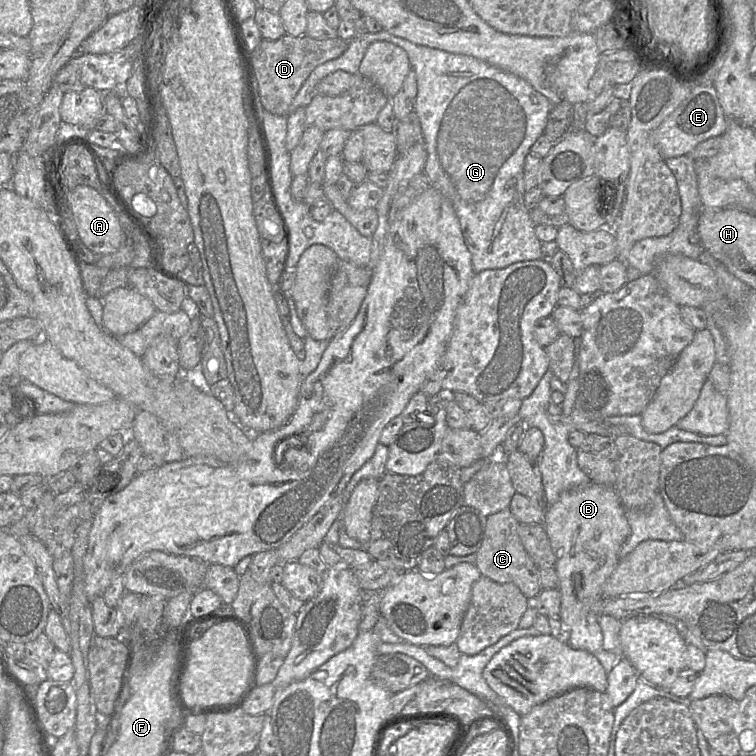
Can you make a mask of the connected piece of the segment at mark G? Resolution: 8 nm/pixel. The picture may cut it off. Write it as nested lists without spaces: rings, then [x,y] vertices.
[[[386,30],[367,32],[351,39],[341,56],[314,68],[294,97],[291,111],[306,107],[317,93],[317,84],[327,75],[337,70],[357,73],[367,48],[375,41],[391,42],[404,49],[411,68],[416,73],[417,95],[413,111],[419,118],[427,150],[424,173],[430,185],[451,201],[472,256],[474,272],[501,269],[516,262],[541,259],[542,242],[535,234],[536,225],[524,203],[526,190],[523,168],[530,148],[544,133],[548,114],[554,104],[524,79],[475,57],[418,45]]]

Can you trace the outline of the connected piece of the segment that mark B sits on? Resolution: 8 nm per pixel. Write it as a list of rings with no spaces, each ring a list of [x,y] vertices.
[[[590,482],[586,486],[563,492],[554,504],[547,506],[543,525],[556,557],[555,570],[561,595],[559,618],[569,632],[568,644],[574,649],[585,650],[594,655],[602,649],[603,643],[599,616],[601,601],[606,597],[603,595],[602,586],[616,568],[619,551],[630,534],[625,508],[614,487]]]

